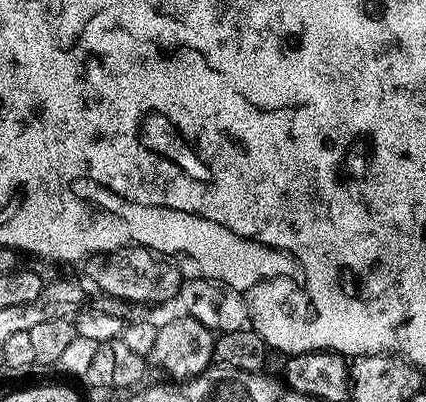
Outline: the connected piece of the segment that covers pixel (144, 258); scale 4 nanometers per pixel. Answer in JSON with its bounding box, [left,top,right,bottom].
[82,246,182,305]

